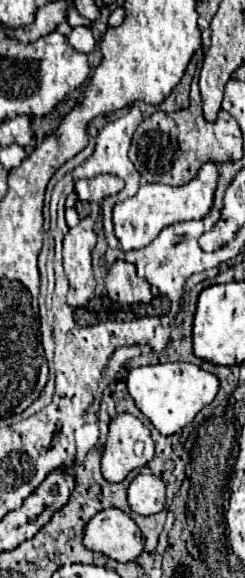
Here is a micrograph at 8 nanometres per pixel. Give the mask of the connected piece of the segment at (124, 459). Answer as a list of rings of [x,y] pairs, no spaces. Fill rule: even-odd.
[[[130,413],[114,415],[114,419],[108,425],[108,441],[104,445],[104,453],[102,453],[102,461],[100,461],[100,469],[102,469],[104,479],[110,483],[120,483],[130,471],[144,467],[152,459],[152,455],[154,455],[154,441],[150,439],[150,431],[142,425],[142,421]],[[136,441],[144,443],[144,453],[140,457],[134,453]]]

